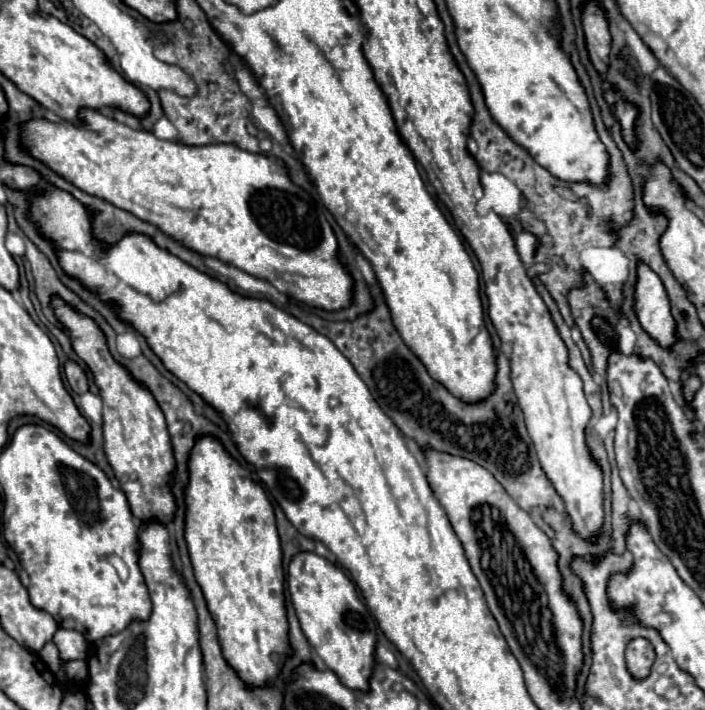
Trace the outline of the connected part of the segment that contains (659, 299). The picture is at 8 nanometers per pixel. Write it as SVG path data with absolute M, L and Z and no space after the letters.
M645 264L637 268L637 292L635 292L635 312L641 326L649 332L661 346L671 346L675 342L675 320L671 316L671 306L667 292L663 290L661 278Z

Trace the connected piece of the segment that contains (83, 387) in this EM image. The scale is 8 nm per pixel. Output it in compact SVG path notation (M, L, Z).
M73 360L65 362L65 376L67 376L67 382L69 382L69 386L71 386L73 392L83 394L83 392L89 390L87 374L85 374L85 370L77 362L73 362Z

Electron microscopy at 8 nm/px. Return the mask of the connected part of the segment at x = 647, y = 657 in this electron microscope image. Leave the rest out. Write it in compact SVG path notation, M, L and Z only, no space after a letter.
M633 638L627 644L625 652L627 670L635 680L643 680L649 676L649 670L655 662L655 650L647 638Z

